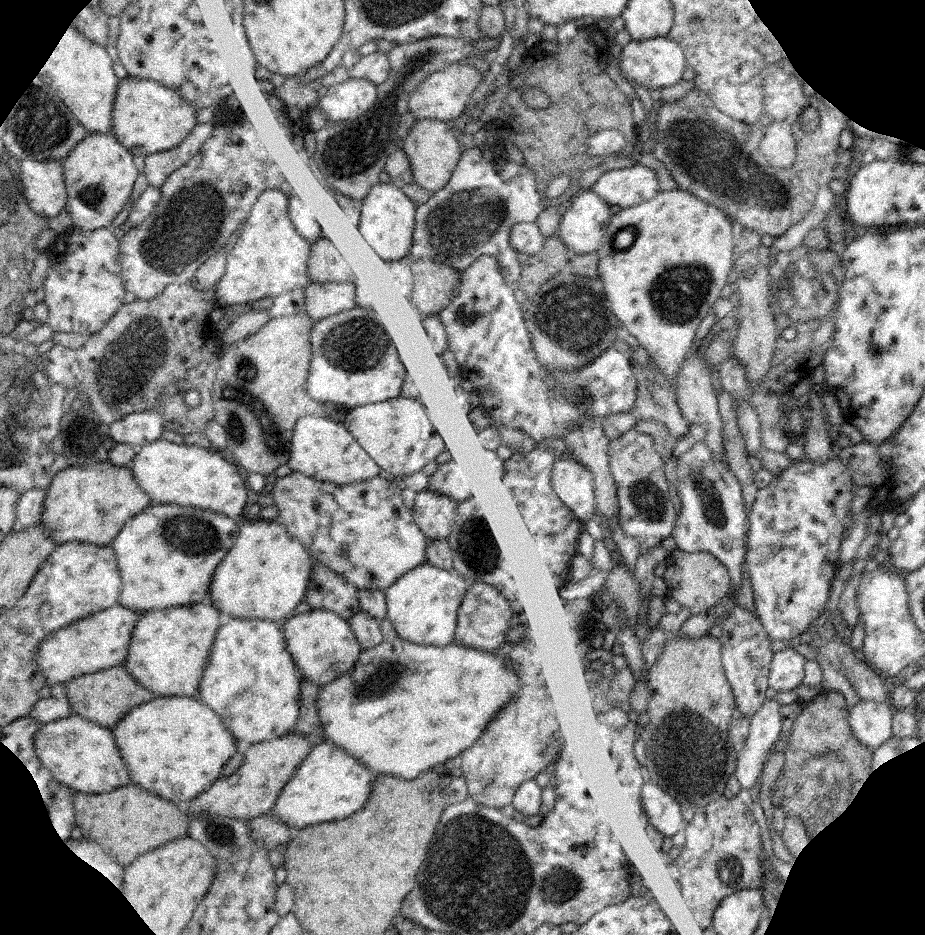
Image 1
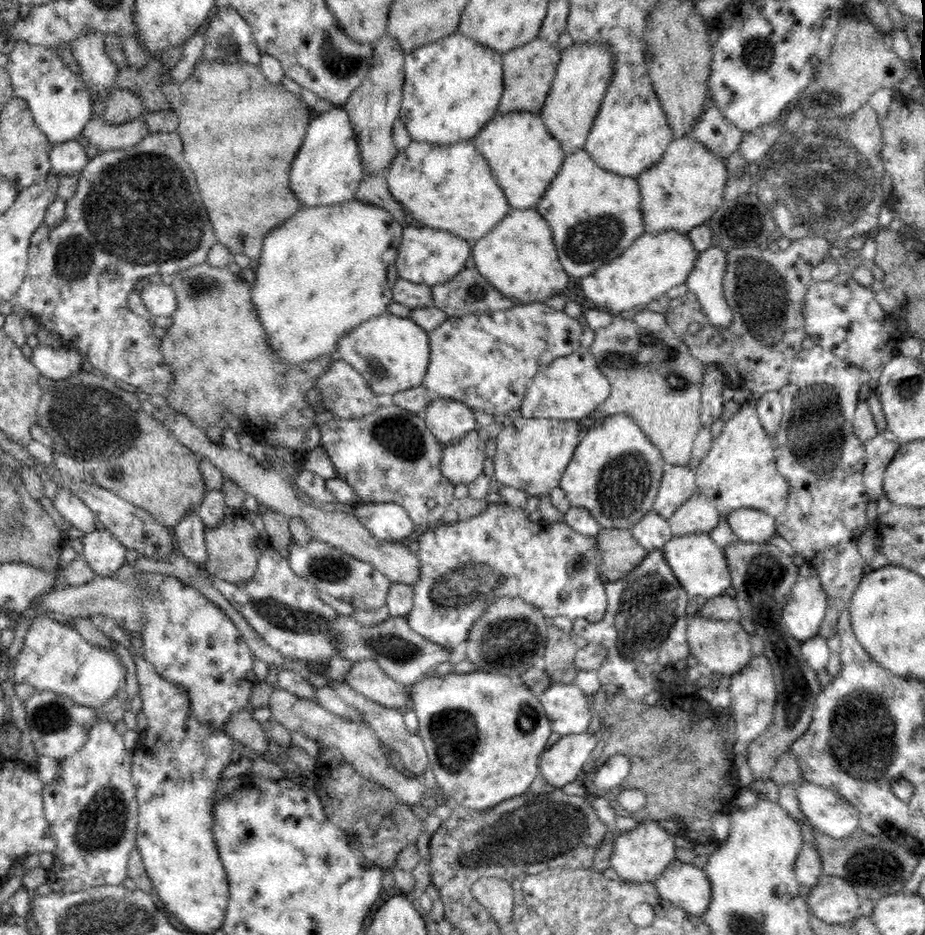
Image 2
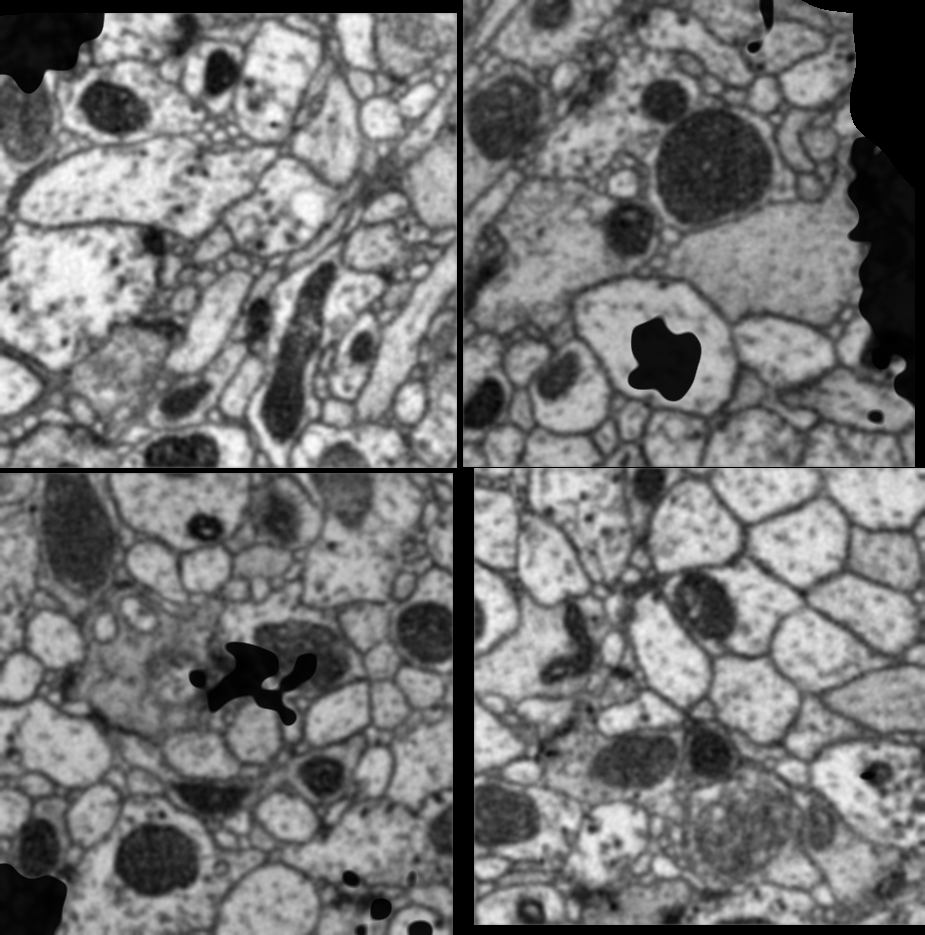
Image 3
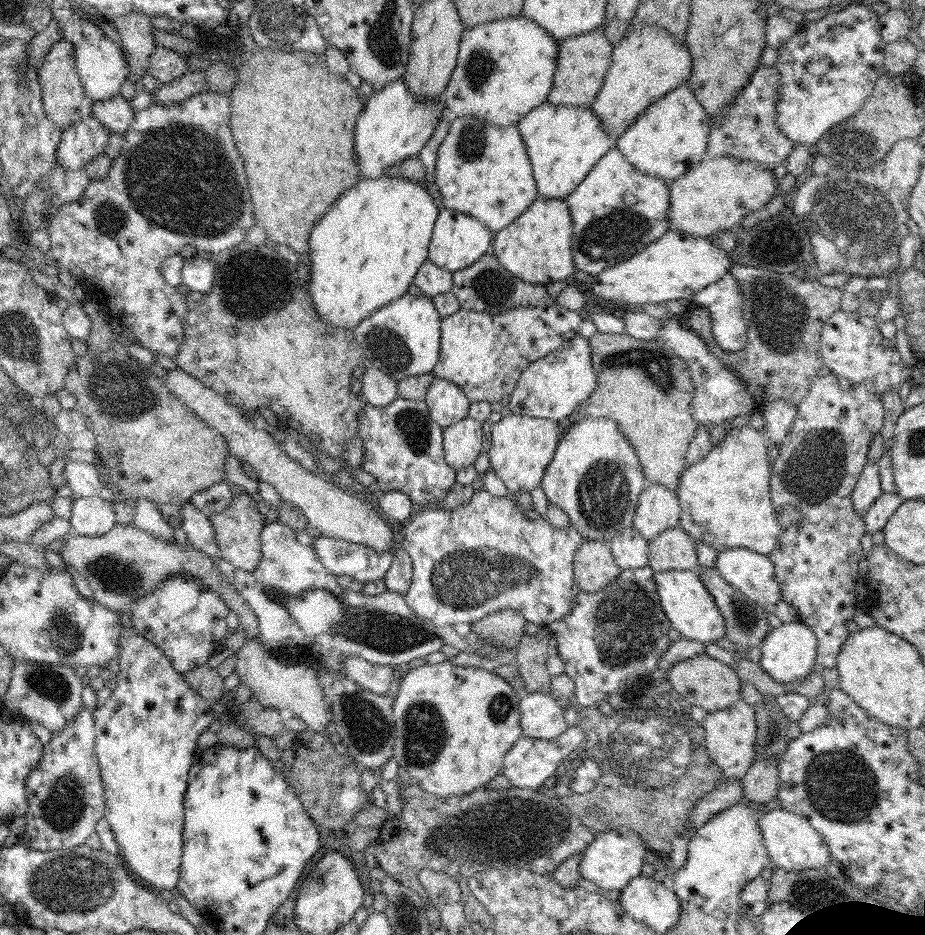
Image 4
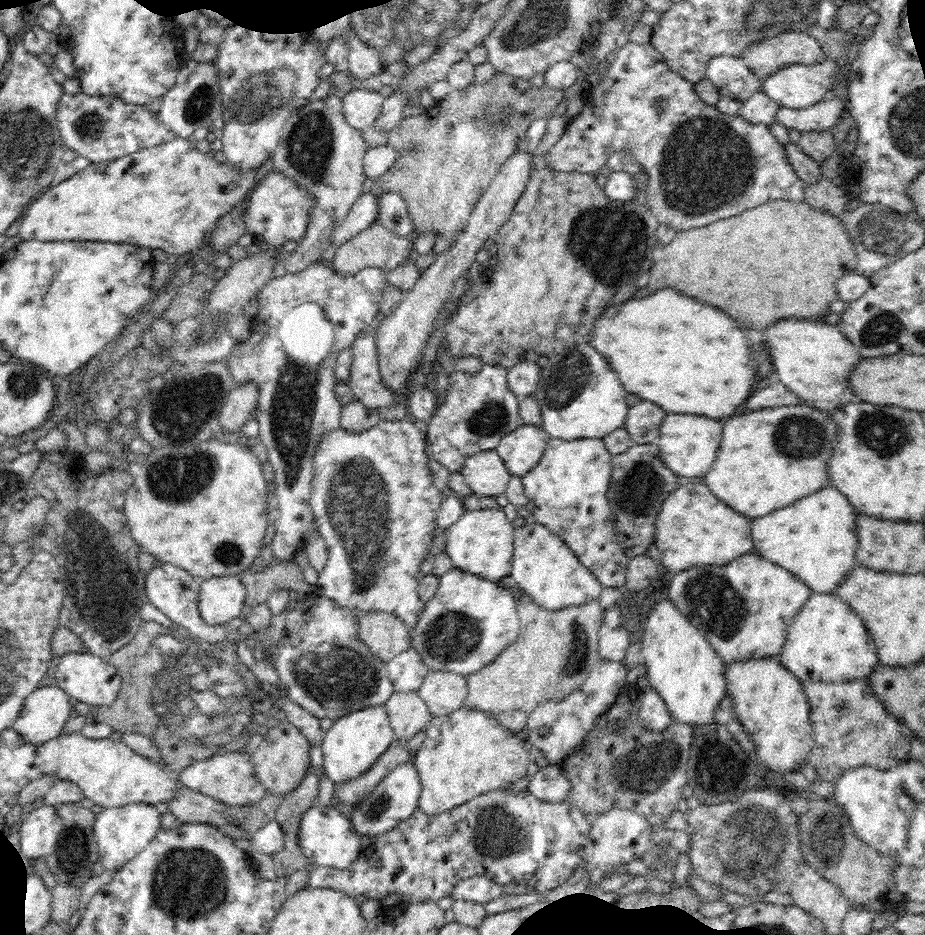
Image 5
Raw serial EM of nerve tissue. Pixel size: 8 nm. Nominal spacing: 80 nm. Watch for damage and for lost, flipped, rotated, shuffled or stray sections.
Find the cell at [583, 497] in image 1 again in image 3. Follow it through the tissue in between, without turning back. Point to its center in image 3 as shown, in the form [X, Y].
[407, 408]

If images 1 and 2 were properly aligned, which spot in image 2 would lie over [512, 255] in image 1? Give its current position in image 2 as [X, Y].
[587, 638]

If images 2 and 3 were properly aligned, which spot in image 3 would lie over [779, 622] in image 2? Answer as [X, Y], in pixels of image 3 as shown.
[272, 789]

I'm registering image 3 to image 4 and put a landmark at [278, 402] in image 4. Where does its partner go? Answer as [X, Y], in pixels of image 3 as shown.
[503, 263]

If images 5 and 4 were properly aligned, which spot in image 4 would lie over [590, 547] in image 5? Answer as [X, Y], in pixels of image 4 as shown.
[541, 339]

